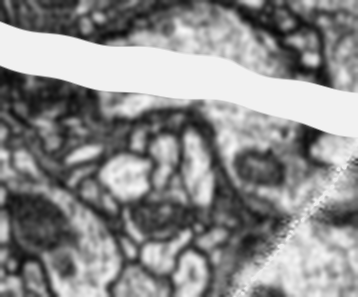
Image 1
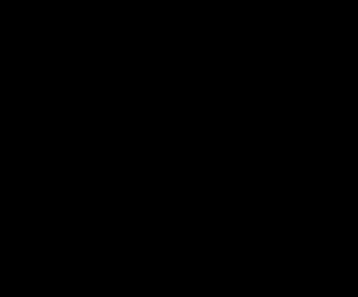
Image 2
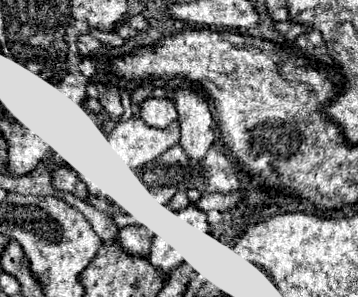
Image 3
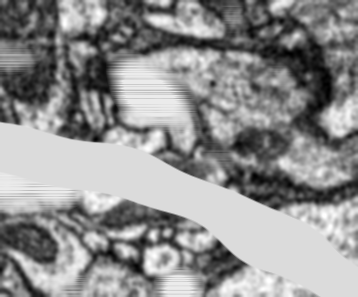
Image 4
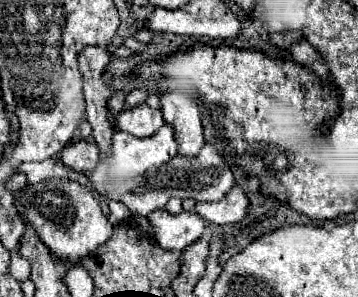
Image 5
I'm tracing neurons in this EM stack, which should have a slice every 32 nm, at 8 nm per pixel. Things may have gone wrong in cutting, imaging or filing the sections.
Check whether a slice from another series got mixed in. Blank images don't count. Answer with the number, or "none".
none

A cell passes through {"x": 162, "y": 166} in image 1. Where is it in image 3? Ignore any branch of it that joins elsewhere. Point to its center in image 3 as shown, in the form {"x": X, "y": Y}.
{"x": 157, "y": 112}

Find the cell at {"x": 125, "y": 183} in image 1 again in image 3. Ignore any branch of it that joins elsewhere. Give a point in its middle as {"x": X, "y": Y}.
{"x": 132, "y": 143}

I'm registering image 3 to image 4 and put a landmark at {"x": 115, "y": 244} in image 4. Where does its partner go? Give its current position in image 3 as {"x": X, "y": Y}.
{"x": 124, "y": 229}

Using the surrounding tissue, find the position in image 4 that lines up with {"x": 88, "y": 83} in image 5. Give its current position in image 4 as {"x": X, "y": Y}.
{"x": 81, "y": 77}

